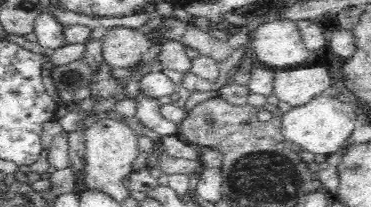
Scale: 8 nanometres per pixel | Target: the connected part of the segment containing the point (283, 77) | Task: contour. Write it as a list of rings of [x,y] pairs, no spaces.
[[[307,64],[274,73],[274,93],[291,109],[306,106],[322,93],[332,89],[331,76],[324,65]]]

